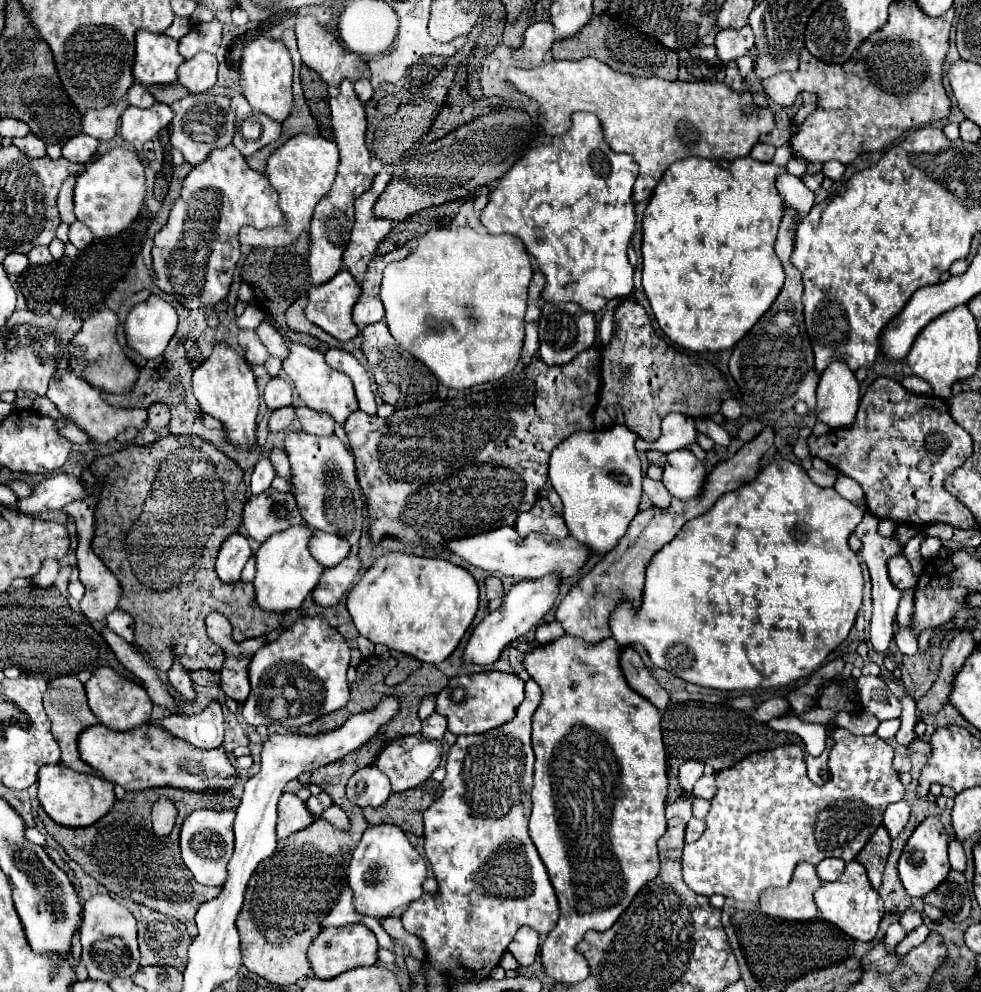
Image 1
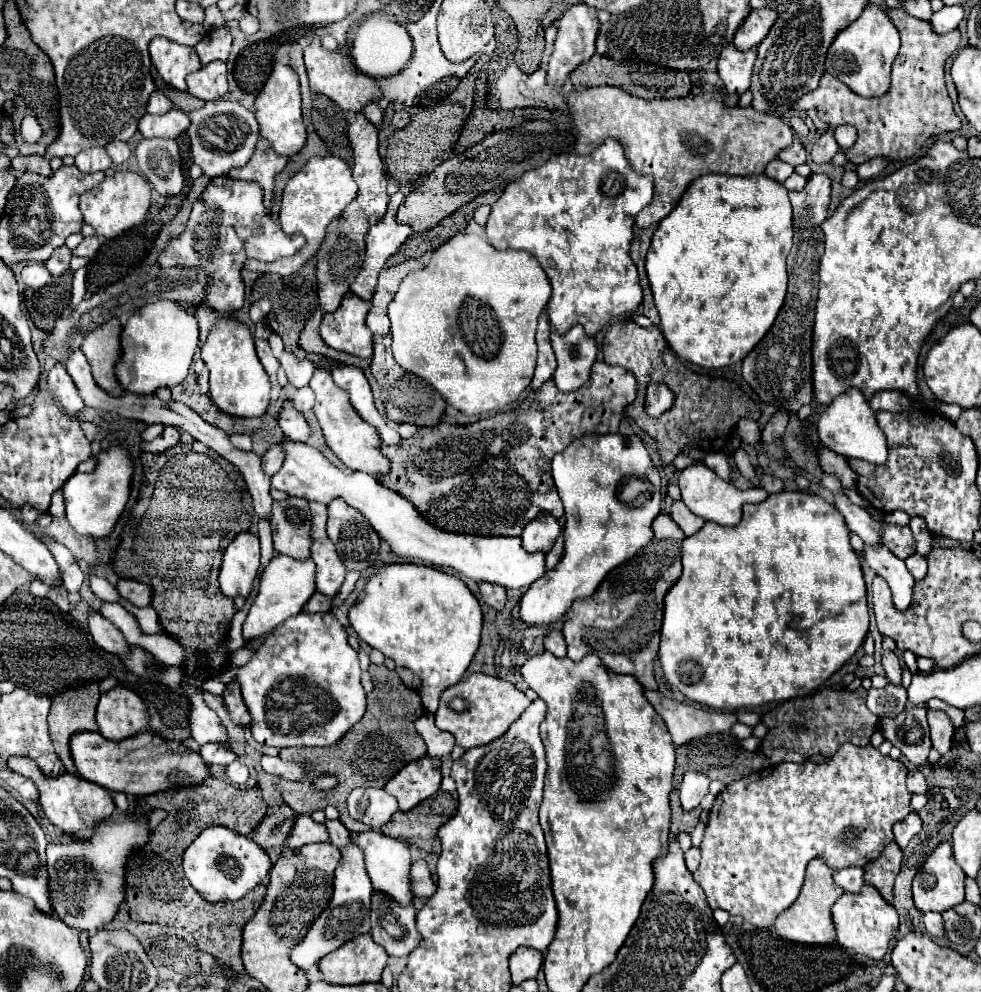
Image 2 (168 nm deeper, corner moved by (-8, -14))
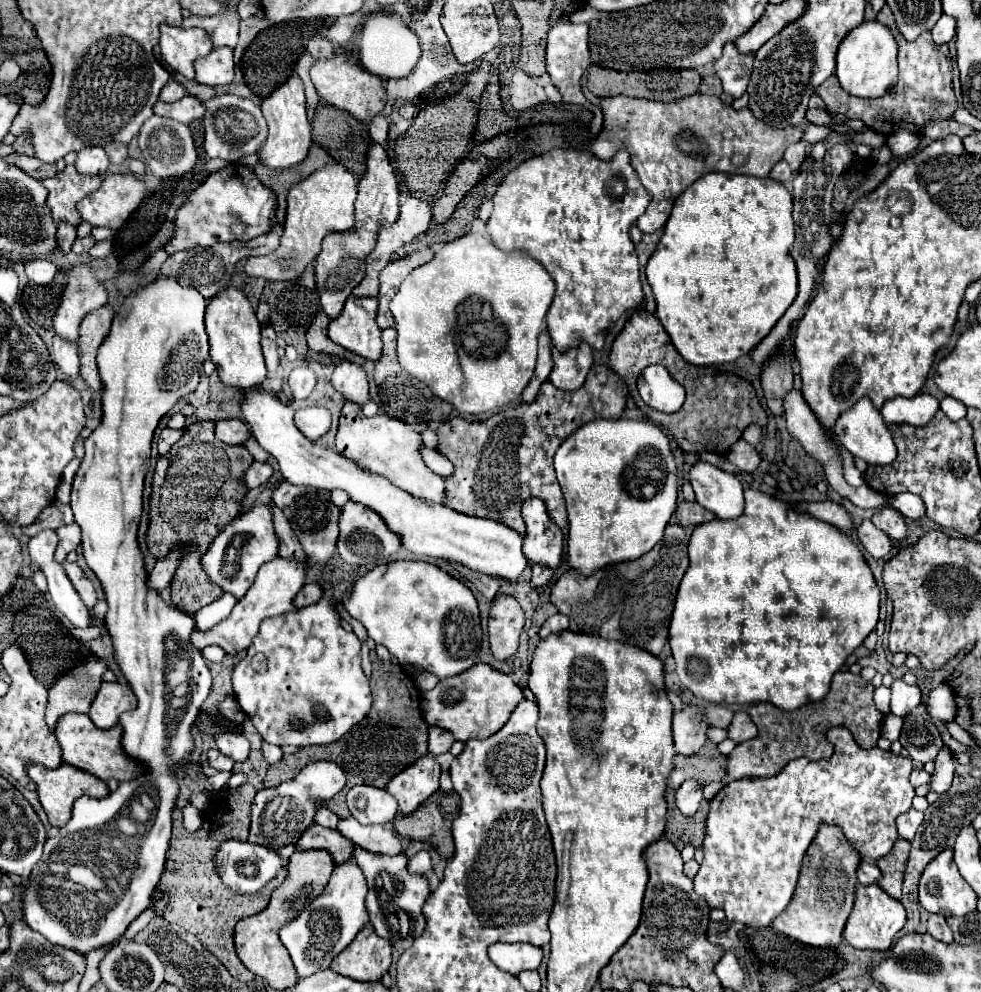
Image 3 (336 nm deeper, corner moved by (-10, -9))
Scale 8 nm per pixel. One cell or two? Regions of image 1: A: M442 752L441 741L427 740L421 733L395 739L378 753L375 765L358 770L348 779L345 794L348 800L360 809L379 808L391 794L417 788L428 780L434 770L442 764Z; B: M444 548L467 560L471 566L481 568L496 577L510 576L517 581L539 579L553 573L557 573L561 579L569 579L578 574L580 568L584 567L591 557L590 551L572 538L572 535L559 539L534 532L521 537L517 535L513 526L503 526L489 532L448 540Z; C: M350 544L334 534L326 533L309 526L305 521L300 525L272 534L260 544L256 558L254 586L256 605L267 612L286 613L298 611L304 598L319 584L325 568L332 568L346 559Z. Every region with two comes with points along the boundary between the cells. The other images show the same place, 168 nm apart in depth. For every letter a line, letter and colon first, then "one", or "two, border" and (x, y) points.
A: two, border (375, 764), (389, 779), (392, 793)
B: one
C: two, border (303, 522), (310, 532), (307, 539), (308, 550), (324, 568)

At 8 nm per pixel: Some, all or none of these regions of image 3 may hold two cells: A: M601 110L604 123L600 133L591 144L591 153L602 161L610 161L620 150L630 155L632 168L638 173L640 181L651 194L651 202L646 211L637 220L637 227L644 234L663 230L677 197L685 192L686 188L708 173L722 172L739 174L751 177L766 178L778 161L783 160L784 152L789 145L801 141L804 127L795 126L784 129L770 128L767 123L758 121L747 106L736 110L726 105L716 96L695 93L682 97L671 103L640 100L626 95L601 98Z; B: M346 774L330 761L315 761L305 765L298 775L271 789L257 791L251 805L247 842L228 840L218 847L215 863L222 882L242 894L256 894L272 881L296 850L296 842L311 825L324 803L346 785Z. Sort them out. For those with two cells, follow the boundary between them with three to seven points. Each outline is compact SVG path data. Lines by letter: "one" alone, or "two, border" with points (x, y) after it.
A: one
B: two, border (247, 842), (261, 844), (273, 850), (285, 861)

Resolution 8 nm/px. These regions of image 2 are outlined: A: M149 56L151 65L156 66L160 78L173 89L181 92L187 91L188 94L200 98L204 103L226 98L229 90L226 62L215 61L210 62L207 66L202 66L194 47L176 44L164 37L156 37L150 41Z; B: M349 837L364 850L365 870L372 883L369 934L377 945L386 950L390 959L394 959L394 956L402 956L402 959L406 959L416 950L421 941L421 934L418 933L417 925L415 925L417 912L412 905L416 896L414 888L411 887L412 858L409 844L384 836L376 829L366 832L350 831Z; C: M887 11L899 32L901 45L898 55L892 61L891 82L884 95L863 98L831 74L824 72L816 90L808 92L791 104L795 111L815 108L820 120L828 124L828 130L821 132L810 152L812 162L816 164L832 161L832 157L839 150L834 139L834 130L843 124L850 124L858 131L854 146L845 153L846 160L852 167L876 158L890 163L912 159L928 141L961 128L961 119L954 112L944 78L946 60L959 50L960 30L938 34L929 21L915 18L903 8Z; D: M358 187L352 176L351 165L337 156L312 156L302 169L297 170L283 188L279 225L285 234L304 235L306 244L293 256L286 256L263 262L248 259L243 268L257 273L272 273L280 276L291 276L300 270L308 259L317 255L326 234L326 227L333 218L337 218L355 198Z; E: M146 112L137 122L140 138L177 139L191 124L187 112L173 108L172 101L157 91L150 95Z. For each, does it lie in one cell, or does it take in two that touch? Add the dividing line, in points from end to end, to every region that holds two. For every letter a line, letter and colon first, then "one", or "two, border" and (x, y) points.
A: two, border (202, 67), (192, 71), (184, 79), (187, 90)
B: two, border (373, 891), (375, 890), (386, 896), (397, 905), (411, 905)
C: one
D: one
E: two, border (172, 106), (165, 113), (147, 113)

